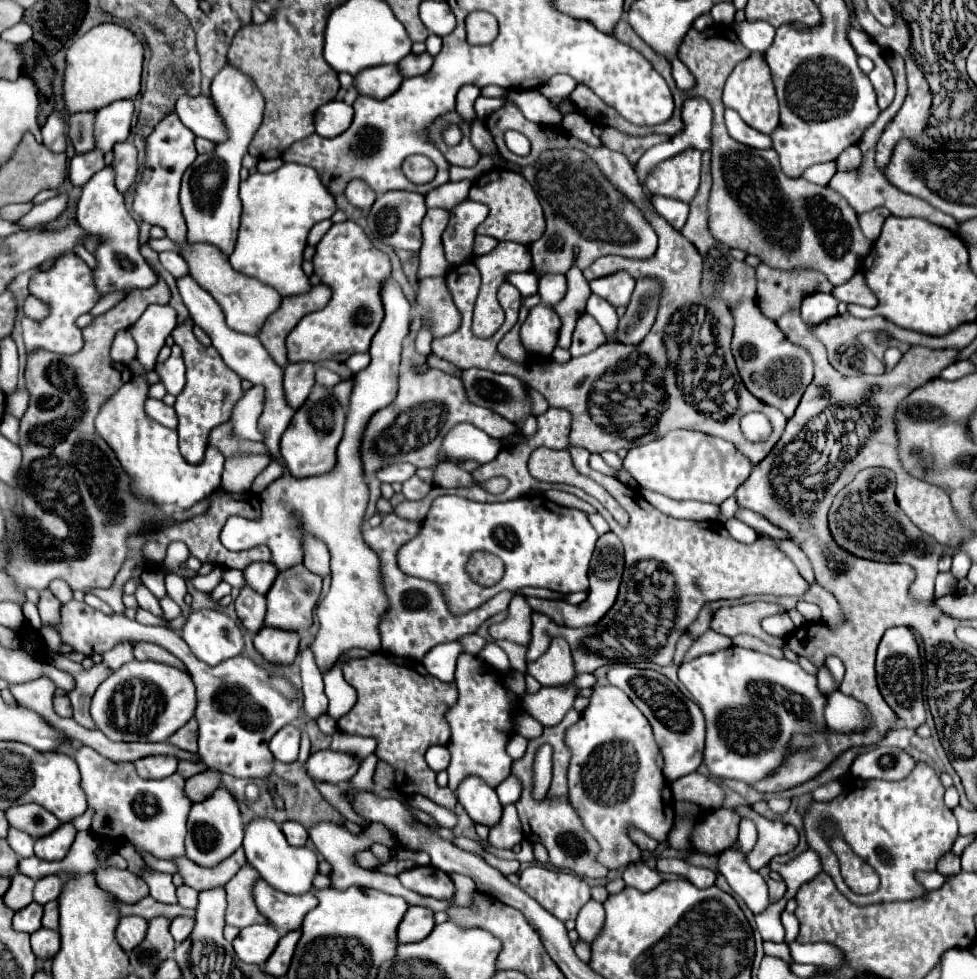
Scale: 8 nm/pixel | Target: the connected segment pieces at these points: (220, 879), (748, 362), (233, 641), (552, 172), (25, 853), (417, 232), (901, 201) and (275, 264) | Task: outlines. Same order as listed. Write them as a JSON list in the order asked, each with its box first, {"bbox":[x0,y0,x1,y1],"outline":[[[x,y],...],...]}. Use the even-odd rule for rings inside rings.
[{"bbox":[173,848,247,892],"outline":[[[239,848],[233,856],[229,856],[215,868],[197,866],[187,858],[177,858],[173,862],[179,866],[179,874],[183,876],[185,884],[195,888],[197,892],[203,892],[203,890],[211,890],[211,888],[217,888],[229,882],[231,876],[235,876],[235,872],[247,862],[247,858],[243,854],[243,848]]]},{"bbox":[703,248,813,418],"outline":[[[709,248],[703,256],[705,256],[703,258],[705,284],[709,286],[709,292],[717,292],[715,296],[723,298],[735,316],[731,350],[747,390],[755,398],[763,400],[769,406],[779,408],[787,418],[791,418],[805,388],[813,380],[813,358],[809,356],[809,352],[805,352],[805,348],[789,342],[785,334],[779,330],[779,326],[759,312],[753,266],[731,258],[727,264],[721,264],[721,268],[717,268],[717,248]],[[745,348],[747,348],[747,356],[745,356]]]},{"bbox":[181,610,243,666],"outline":[[[193,610],[181,636],[189,644],[191,652],[209,666],[217,666],[243,650],[241,626],[221,610]]]},{"bbox":[511,148,658,276],"outline":[[[577,148],[545,150],[533,166],[513,164],[511,170],[531,182],[547,220],[545,234],[531,244],[531,254],[535,254],[533,272],[537,276],[543,276],[543,272],[565,274],[573,264],[585,270],[607,254],[625,258],[649,258],[655,254],[658,237],[651,224],[631,200],[625,200],[625,196],[605,180],[585,152]]]},{"bbox":[7,828,35,858],"outline":[[[11,828],[11,830],[9,830],[9,836],[7,836],[7,842],[9,842],[9,846],[11,846],[19,856],[23,856],[23,858],[33,856],[33,844],[35,844],[35,840],[33,840],[27,832],[21,832],[21,830],[17,830],[17,828]]]},{"bbox":[369,190,427,252],"outline":[[[391,190],[381,194],[375,204],[371,206],[369,212],[369,230],[373,236],[393,248],[403,248],[403,250],[413,250],[419,252],[423,244],[421,236],[421,222],[427,214],[425,206],[425,196],[417,192],[407,192],[407,190]]]},{"bbox":[802,52,957,242],"outline":[[[885,52],[885,60],[887,60],[887,64],[889,64],[889,68],[891,68],[891,72],[893,72],[893,76],[895,76],[897,94],[895,94],[893,104],[891,104],[889,108],[885,108],[885,110],[879,114],[879,118],[877,118],[877,120],[865,130],[865,134],[861,136],[861,142],[859,142],[859,148],[861,148],[861,152],[863,152],[861,168],[855,168],[853,172],[837,172],[836,163],[830,161],[809,167],[802,176],[806,180],[809,180],[809,182],[813,182],[813,184],[825,186],[825,184],[829,183],[831,189],[839,194],[843,194],[843,198],[845,198],[845,200],[853,206],[853,210],[859,214],[859,226],[861,226],[865,238],[871,240],[871,242],[875,242],[877,236],[881,234],[881,226],[883,226],[885,218],[889,216],[889,212],[899,217],[924,218],[925,220],[929,220],[929,222],[933,222],[933,224],[937,224],[937,226],[943,226],[943,228],[947,228],[947,230],[953,230],[953,232],[957,234],[957,220],[953,220],[953,216],[939,212],[939,210],[933,208],[929,202],[925,202],[925,200],[917,198],[917,196],[911,196],[911,194],[905,194],[905,192],[897,190],[893,184],[887,182],[887,178],[883,176],[883,172],[881,172],[881,170],[877,168],[877,164],[875,164],[875,144],[877,144],[877,138],[881,136],[883,128],[893,120],[893,116],[895,116],[897,110],[901,108],[901,104],[903,104],[903,100],[905,100],[905,94],[907,94],[903,58],[897,56],[895,52]],[[877,206],[885,206],[885,208],[877,208]],[[867,210],[869,210],[869,212],[867,212]]]},{"bbox":[229,162,337,296],"outline":[[[285,162],[271,174],[251,174],[241,182],[239,198],[243,202],[243,214],[237,246],[229,256],[231,266],[237,272],[269,284],[281,296],[299,296],[309,292],[313,286],[301,268],[307,234],[313,224],[331,218],[337,210],[335,198],[323,186],[317,170],[311,166]]]}]

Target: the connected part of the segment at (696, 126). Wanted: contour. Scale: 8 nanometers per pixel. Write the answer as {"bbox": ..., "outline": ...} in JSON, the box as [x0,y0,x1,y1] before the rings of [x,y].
{"bbox":[637,98,713,182],"outline":[[[689,98],[683,104],[683,130],[675,136],[671,136],[667,142],[651,146],[641,160],[637,162],[637,176],[641,182],[645,182],[649,170],[687,150],[687,148],[697,148],[697,150],[709,150],[711,148],[711,120],[713,120],[713,110],[705,98]]]}

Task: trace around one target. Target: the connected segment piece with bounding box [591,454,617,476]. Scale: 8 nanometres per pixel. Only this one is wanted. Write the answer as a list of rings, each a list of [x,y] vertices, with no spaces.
[[[591,454],[591,468],[593,468],[593,470],[601,470],[603,474],[617,476],[617,470],[615,470],[615,468],[609,468],[609,466],[605,464],[605,460],[603,460],[599,454]]]

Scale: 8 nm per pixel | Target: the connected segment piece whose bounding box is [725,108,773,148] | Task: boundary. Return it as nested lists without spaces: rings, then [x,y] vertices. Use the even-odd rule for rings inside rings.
[[[733,108],[725,110],[725,124],[727,124],[731,138],[735,138],[737,142],[741,142],[749,148],[771,148],[771,144],[773,144],[769,136],[749,128]]]

